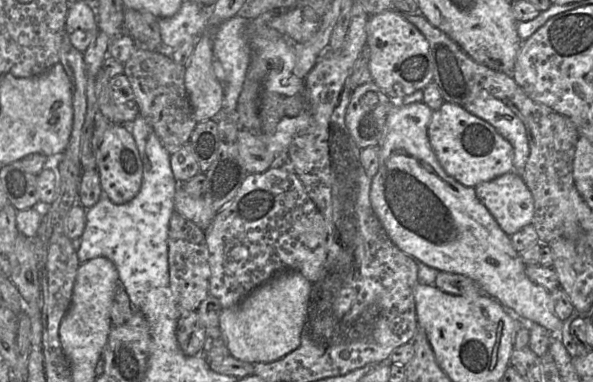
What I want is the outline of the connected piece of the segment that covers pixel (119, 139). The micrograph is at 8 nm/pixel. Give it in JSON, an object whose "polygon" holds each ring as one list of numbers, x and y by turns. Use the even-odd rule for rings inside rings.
{"polygon":[[111,124,103,134,97,152,97,170,102,190,114,204,131,201,139,192,143,163,131,131,123,125]]}

